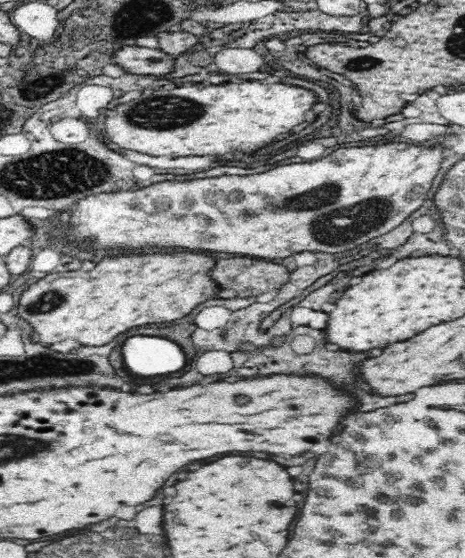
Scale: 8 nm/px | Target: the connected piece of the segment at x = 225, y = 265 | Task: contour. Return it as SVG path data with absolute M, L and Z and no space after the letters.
M234 257L224 259L214 265L214 279L218 279L220 289L234 289L236 297L257 297L267 289L281 289L289 280L290 272L283 267L273 263L272 259L250 259L250 257Z

